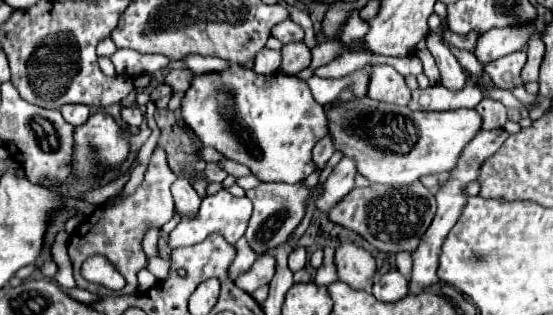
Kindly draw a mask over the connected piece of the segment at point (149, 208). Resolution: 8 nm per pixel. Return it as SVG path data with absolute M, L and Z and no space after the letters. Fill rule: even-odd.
M158 145L150 159L150 167L146 171L146 177L142 181L142 185L136 189L134 195L128 197L120 197L116 199L116 203L112 207L102 207L98 209L92 219L88 219L86 223L102 223L102 227L98 229L90 229L86 231L84 225L76 227L70 239L70 259L74 263L74 279L76 285L80 289L84 289L84 279L80 275L80 265L84 263L84 259L92 257L92 255L102 255L102 257L122 257L122 259L108 259L118 273L126 279L126 287L130 291L120 291L120 293L134 293L138 283L136 283L136 273L146 267L146 255L142 251L142 237L146 233L148 227L162 227L164 223L168 223L174 215L174 201L172 201L172 193L170 193L170 185L176 181L176 175L170 171L168 161L166 161L166 151ZM102 215L102 217L100 217ZM86 231L86 233L84 233ZM130 285L130 287L128 287Z

